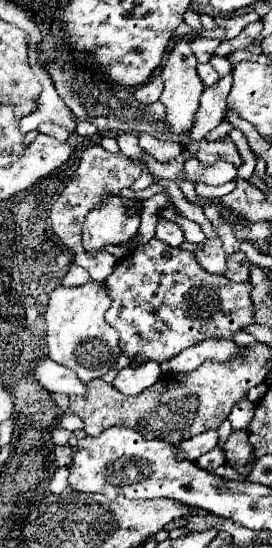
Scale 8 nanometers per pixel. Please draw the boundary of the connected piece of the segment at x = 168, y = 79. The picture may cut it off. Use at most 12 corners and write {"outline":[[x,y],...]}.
{"outline":[[187,40],[163,70],[163,134],[187,134],[205,90]]}

